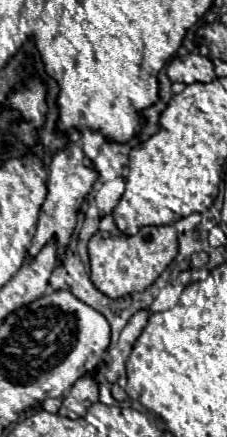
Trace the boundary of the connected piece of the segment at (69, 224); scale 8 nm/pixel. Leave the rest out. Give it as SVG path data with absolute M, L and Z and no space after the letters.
M75 142L73 150L63 150L51 160L49 178L47 178L47 198L41 206L37 234L33 236L33 242L31 242L31 248L29 248L29 258L35 258L41 252L41 248L49 242L55 242L57 256L65 258L67 244L69 244L73 228L77 224L77 212L79 212L85 196L91 192L91 186L93 186L95 178L97 178L97 172L83 164L81 142Z

